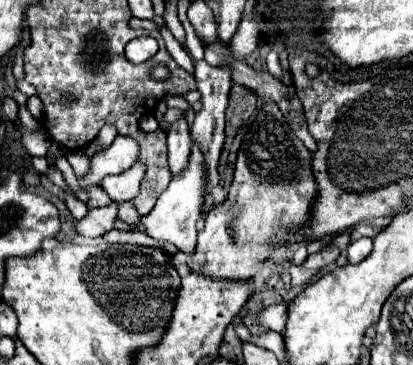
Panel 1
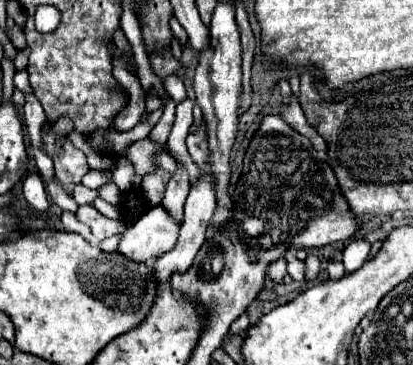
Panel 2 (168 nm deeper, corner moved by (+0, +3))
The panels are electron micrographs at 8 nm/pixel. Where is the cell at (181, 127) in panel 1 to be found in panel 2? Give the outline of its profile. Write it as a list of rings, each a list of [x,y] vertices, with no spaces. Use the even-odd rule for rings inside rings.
[[[179,163],[175,175],[167,183],[167,191],[161,201],[161,205],[167,209],[167,213],[171,213],[171,217],[175,217],[175,221],[179,221],[179,225],[183,223],[183,205],[185,205],[187,193],[189,193],[189,175],[187,175],[185,167]]]

